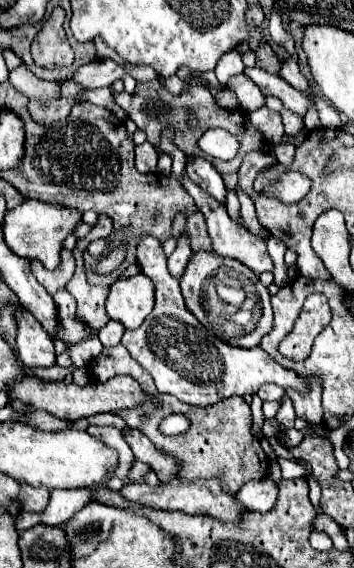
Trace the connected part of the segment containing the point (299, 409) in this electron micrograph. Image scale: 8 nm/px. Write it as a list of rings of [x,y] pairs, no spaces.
[[[306,378],[310,382],[310,392],[306,396],[300,396],[298,392],[294,390],[288,390],[288,398],[294,402],[294,410],[296,410],[296,416],[302,418],[302,420],[308,420],[310,424],[316,424],[316,426],[322,426],[324,422],[324,410],[322,410],[322,404],[320,404],[320,386],[316,380],[312,378]]]

